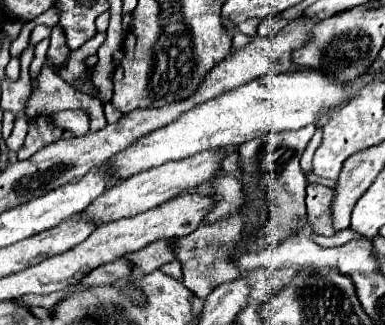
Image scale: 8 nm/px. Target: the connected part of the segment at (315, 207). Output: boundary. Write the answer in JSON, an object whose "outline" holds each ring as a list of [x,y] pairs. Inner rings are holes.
{"outline":[[[309,184],[307,186],[307,214],[311,220],[311,230],[321,234],[321,236],[333,236],[333,228],[329,222],[331,214],[331,198],[333,190],[319,186],[319,184]]]}

